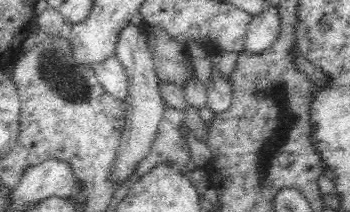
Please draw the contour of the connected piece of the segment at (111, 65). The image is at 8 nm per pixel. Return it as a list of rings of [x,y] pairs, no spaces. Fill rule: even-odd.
[[[109,57],[107,61],[95,64],[93,71],[99,84],[108,95],[123,101],[129,97],[127,74],[117,57]]]

